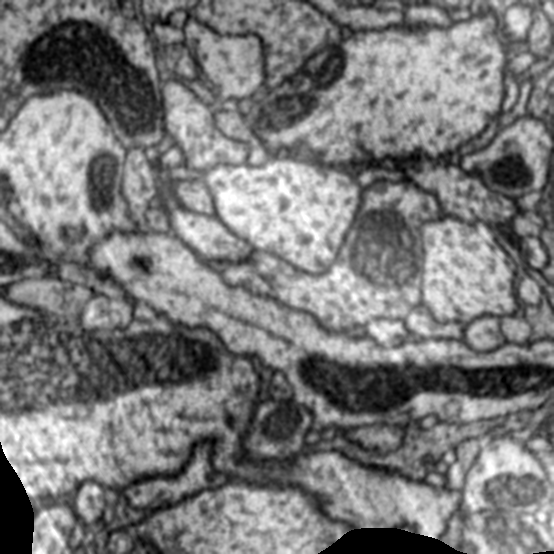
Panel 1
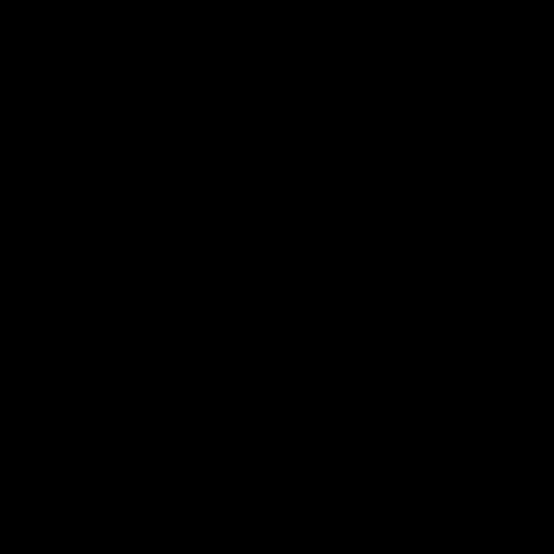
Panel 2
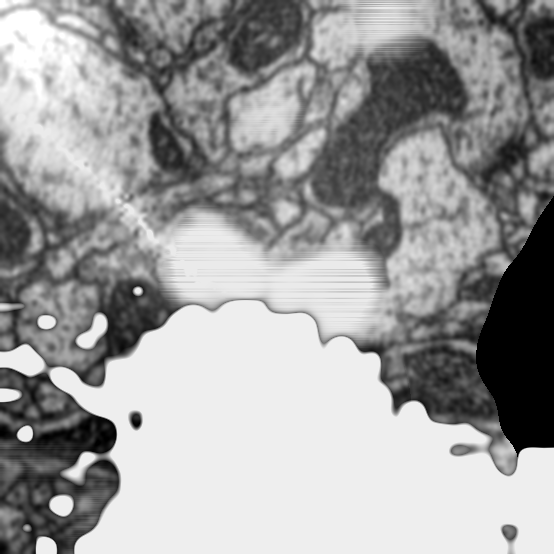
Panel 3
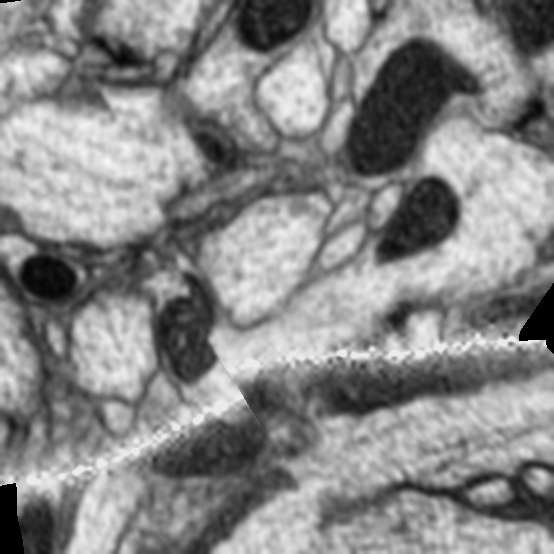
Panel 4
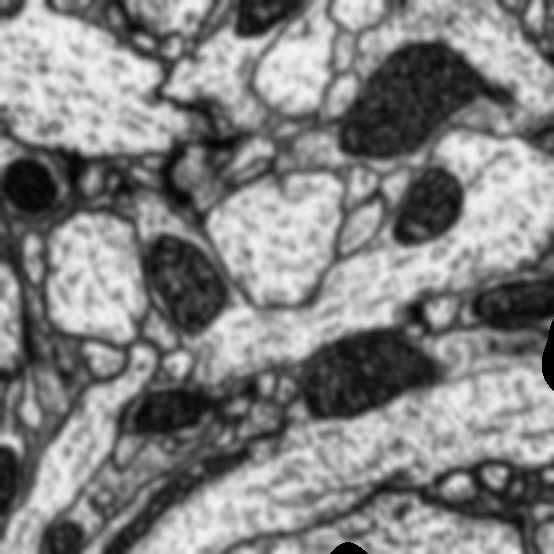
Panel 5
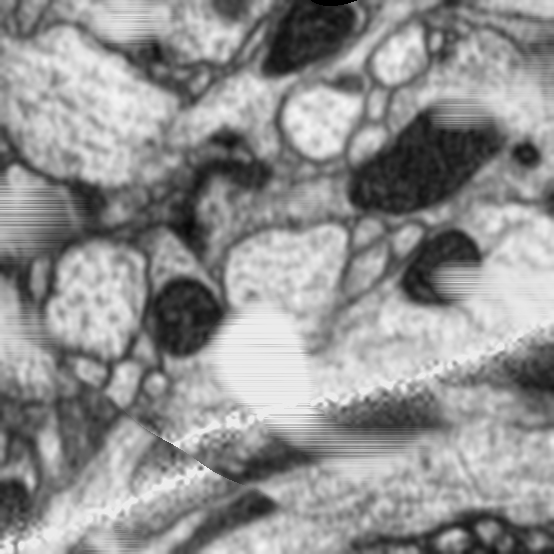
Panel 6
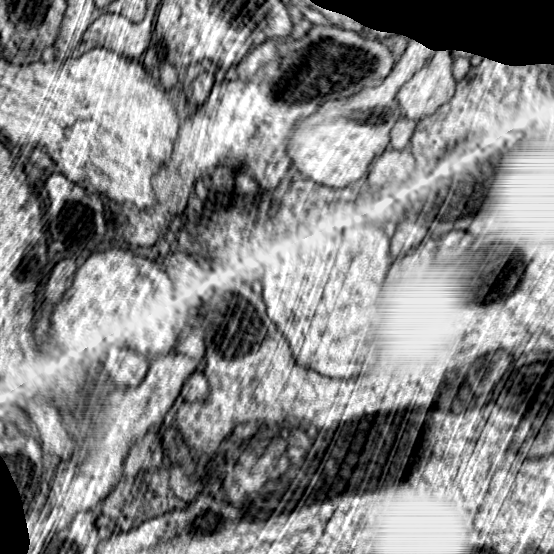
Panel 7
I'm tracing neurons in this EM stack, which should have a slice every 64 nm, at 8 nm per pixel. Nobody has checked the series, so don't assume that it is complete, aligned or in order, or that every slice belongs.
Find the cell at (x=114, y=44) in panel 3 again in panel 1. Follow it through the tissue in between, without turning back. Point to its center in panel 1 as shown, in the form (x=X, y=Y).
(x=423, y=13)

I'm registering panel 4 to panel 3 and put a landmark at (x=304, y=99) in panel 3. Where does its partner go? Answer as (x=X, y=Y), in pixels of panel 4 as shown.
(x=327, y=79)

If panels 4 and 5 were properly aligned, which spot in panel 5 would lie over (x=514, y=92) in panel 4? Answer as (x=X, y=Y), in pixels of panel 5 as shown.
(x=549, y=106)

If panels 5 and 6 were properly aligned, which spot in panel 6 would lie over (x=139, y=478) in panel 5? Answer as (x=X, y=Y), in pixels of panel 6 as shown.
(x=179, y=509)

